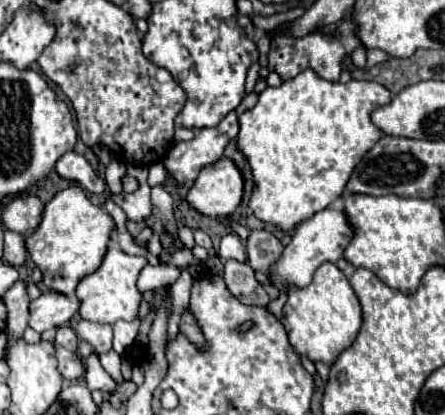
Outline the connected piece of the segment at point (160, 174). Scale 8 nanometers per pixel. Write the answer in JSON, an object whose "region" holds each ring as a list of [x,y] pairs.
{"region":[[[155,163],[155,165],[151,165],[147,183],[163,183],[165,179],[167,179],[167,171],[165,171],[163,163]]]}

